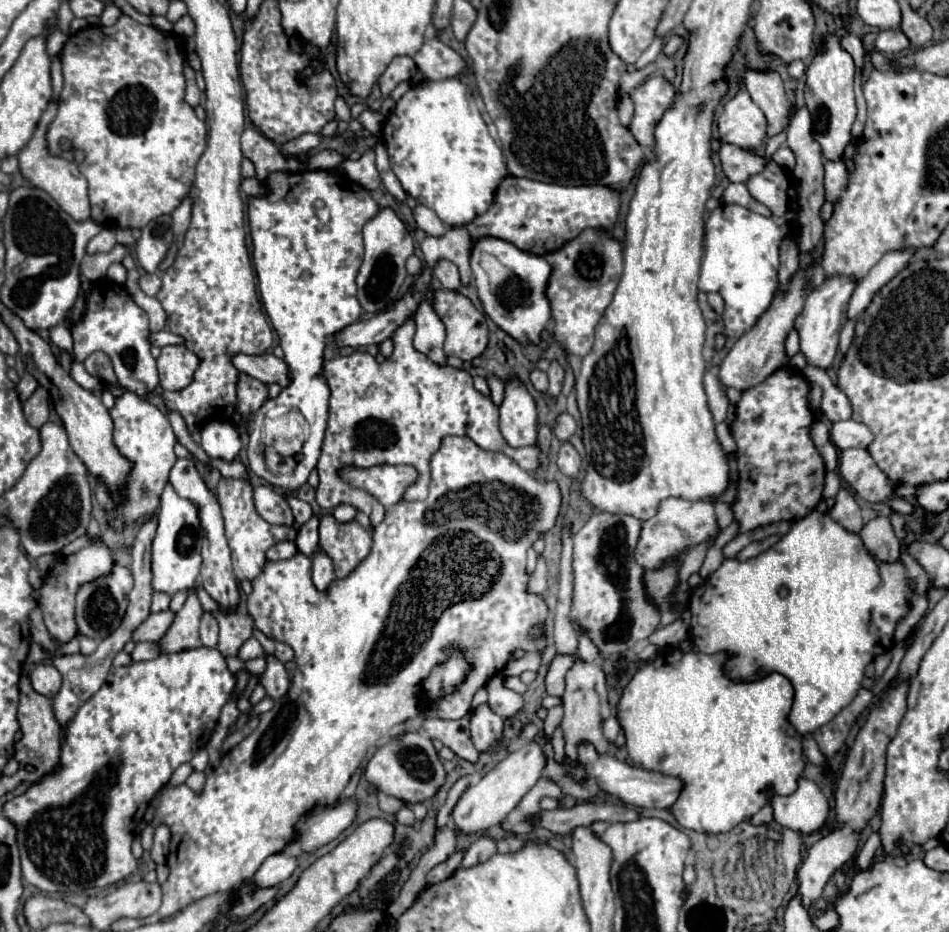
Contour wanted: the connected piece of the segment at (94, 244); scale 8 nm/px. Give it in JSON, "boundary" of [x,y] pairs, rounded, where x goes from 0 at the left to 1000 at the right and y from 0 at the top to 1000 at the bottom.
{"boundary":[[[109,246],[104,252],[100,252],[94,263],[92,263],[92,271],[113,271],[121,265],[121,250],[117,246]]]}

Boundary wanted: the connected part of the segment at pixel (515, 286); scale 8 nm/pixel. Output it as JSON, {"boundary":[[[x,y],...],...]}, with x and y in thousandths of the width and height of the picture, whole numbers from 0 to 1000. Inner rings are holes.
{"boundary":[[[513,254],[513,259],[503,259],[498,265],[496,289],[505,321],[515,342],[543,366],[551,370],[566,370],[572,353],[581,344],[581,329],[574,314],[581,297],[581,284],[574,280],[574,276],[549,269],[534,259],[522,259],[519,254]]]}

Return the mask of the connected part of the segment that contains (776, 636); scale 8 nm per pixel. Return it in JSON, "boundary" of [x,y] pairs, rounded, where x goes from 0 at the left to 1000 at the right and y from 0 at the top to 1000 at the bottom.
{"boundary":[[[855,548],[800,598],[791,602],[764,600],[751,621],[745,619],[739,632],[730,632],[726,645],[728,688],[739,701],[764,701],[764,724],[772,731],[796,731],[810,722],[829,726],[838,739],[831,776],[840,786],[850,789],[874,776],[901,750],[911,716],[922,701],[939,696],[943,673],[958,658],[960,638],[962,632],[949,600],[943,604],[922,600],[903,572],[888,568],[869,550]]]}

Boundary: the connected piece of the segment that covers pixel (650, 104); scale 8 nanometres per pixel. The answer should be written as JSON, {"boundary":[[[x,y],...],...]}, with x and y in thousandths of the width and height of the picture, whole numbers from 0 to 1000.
{"boundary":[[[688,83],[665,98],[669,123],[665,130],[665,143],[675,158],[690,156],[690,134],[697,123],[707,117],[711,108],[711,93],[701,83]]]}

